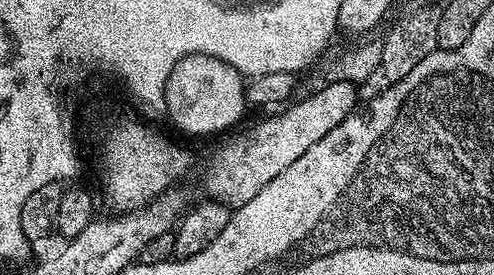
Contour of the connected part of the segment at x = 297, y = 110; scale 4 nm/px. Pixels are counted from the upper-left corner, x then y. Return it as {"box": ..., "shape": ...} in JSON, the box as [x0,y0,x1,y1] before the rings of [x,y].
{"box":[207,82,357,209],"shape":[[[334,82],[300,103],[292,102],[283,109],[288,111],[271,115],[253,124],[248,131],[241,132],[236,139],[229,140],[207,171],[207,191],[211,194],[208,196],[232,209],[253,201],[253,197],[273,181],[273,177],[285,173],[285,169],[289,169],[289,165],[293,165],[293,161],[303,156],[312,145],[317,145],[329,129],[337,129],[337,125],[341,125],[341,121],[345,121],[357,106],[357,87],[352,82]]]}

